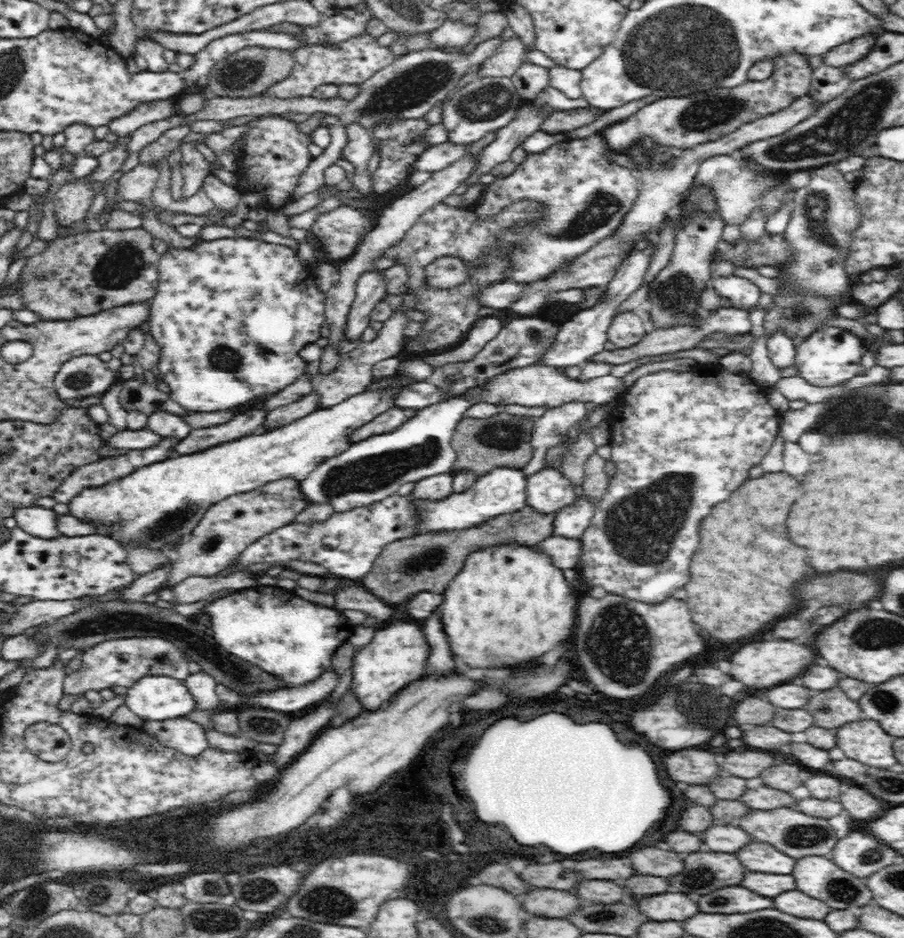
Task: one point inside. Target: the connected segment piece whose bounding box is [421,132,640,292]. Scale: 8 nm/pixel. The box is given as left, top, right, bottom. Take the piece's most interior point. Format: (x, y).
(581, 195)

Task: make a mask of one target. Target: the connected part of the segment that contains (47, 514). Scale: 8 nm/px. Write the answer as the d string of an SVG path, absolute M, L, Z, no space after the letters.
M30 507L18 510L15 517L18 527L30 535L44 541L56 541L67 535L61 530L61 516L56 510Z

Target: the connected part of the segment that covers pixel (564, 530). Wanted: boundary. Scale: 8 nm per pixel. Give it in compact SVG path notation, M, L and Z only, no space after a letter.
M578 497L574 504L556 514L552 537L580 542L585 529L591 524L594 511L594 505L586 502L584 497Z

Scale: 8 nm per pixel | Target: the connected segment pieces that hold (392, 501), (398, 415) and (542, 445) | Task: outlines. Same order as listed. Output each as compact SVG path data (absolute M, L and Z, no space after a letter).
M394 494L372 504L355 506L345 511L335 510L327 520L282 526L259 538L258 542L240 555L238 562L244 566L254 561L283 561L306 557L332 568L338 577L357 580L374 568L374 562L390 544L410 536L414 536L413 504L409 498Z
M410 407L388 410L386 414L382 414L382 416L376 418L374 422L370 422L370 424L364 426L362 430L358 430L358 432L352 436L352 439L354 439L354 442L356 442L366 440L367 438L376 435L388 434L389 432L400 428L400 426L405 424L406 421L409 421L410 418L418 416L418 412L420 412L420 409Z
M566 404L562 408L546 410L543 416L536 419L536 430L530 436L530 444L534 446L536 454L534 460L524 468L523 475L528 479L540 470L544 470L543 456L546 447L555 445L567 428L576 421L584 420L587 411L584 404Z

